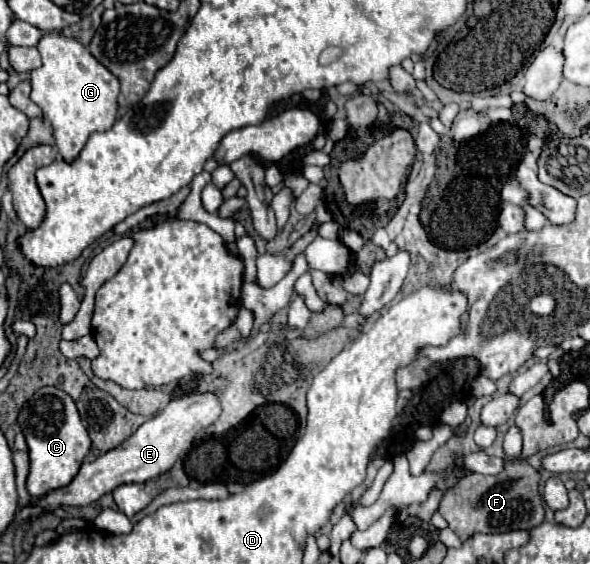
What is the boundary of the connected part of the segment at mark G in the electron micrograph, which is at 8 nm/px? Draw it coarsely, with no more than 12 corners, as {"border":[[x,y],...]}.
{"border":[[73,38],[39,42],[31,100],[65,162],[117,118],[119,80]]}

